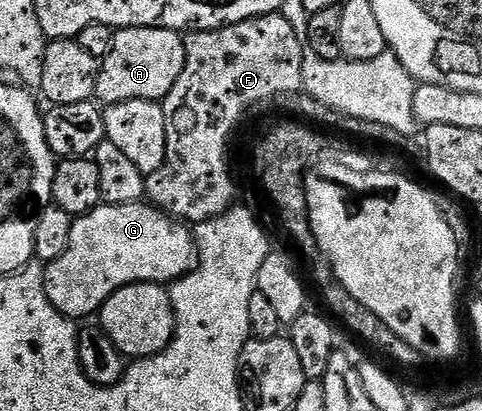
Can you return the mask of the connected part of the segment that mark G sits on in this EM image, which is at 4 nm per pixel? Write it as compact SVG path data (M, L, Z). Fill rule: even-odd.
M102 203L90 213L75 216L68 251L64 251L60 259L45 266L46 294L65 317L79 319L78 317L90 317L93 313L95 316L101 310L102 304L118 289L123 289L126 285L137 285L140 281L173 283L190 272L195 264L196 242L193 232L185 224L175 221L173 217L167 217L161 209L155 209L149 203Z

